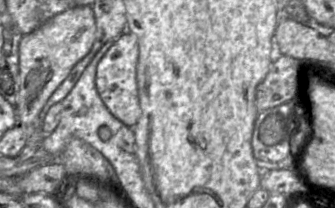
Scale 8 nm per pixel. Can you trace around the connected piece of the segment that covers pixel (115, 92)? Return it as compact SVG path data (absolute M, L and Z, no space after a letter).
M131 32L121 34L111 45L96 69L95 86L110 113L128 127L134 127L142 115L136 81L138 40Z

